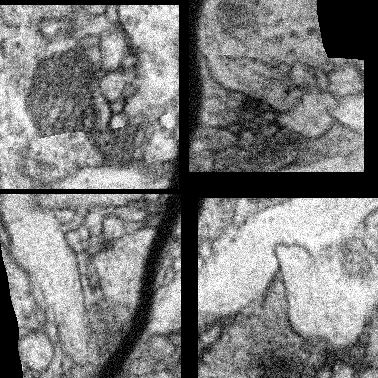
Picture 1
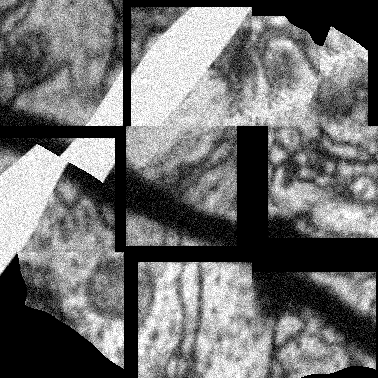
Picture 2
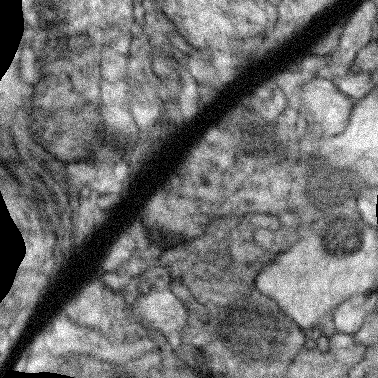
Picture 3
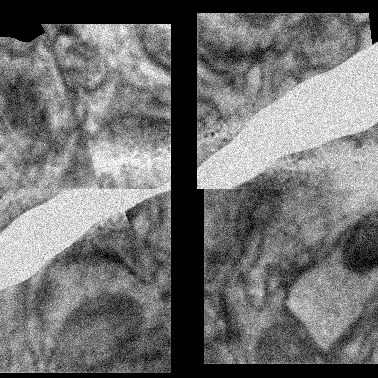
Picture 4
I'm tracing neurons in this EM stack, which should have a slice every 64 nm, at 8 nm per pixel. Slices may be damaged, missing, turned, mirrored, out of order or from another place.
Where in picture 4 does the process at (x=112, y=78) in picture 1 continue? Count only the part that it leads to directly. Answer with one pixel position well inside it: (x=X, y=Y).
(x=71, y=60)

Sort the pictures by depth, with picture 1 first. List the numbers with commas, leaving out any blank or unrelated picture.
1, 2, 4, 3

